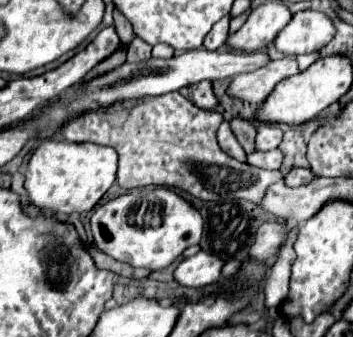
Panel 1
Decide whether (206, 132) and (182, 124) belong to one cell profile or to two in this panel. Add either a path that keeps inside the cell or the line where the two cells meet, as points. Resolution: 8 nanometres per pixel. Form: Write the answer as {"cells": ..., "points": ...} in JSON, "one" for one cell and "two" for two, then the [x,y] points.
{"cells":"one","points":[[185,132]]}

